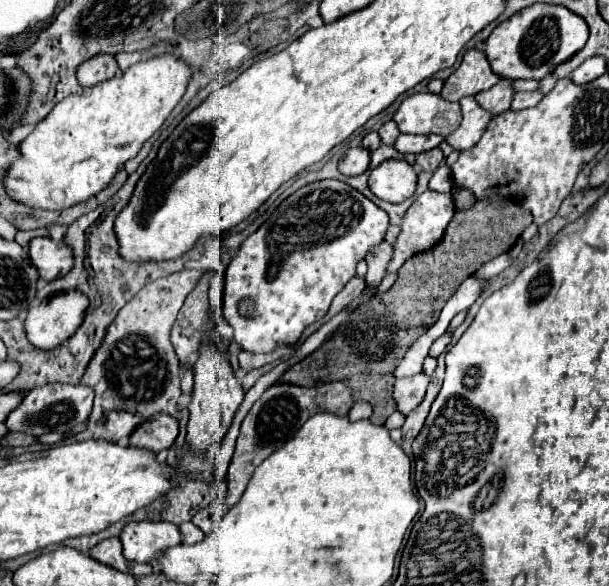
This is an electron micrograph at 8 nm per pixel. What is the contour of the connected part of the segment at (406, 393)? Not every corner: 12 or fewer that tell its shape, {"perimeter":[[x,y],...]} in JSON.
{"perimeter":[[425,372],[397,380],[397,410],[409,414],[425,396]]}

